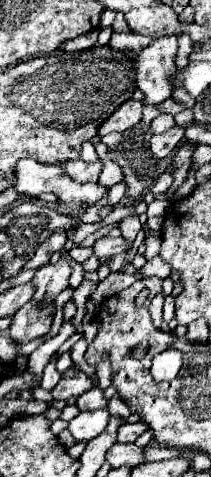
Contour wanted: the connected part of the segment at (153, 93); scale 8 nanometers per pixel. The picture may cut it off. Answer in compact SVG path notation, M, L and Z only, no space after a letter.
M176 38L154 40L136 58L136 84L144 94L144 104L160 104L174 92L172 78L176 74Z

